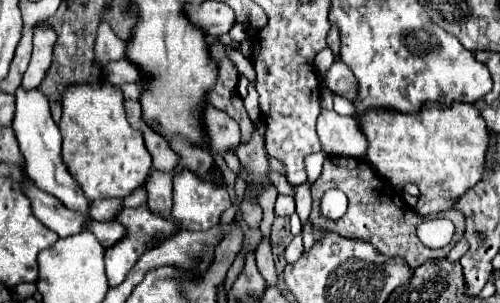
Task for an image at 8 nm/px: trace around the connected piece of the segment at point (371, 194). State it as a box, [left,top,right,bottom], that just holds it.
[310,156,464,270]

